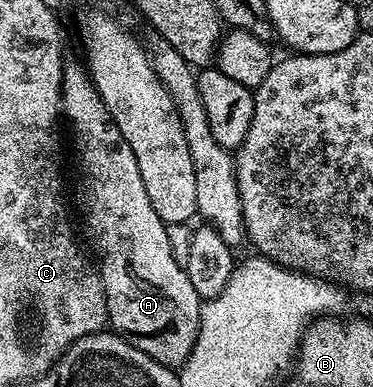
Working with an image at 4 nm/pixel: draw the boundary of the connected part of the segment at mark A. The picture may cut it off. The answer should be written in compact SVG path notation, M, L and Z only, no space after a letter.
M64 64L61 99L62 116L71 120L79 165L87 176L87 186L83 189L83 221L95 248L94 256L105 291L110 328L133 347L145 351L145 355L157 359L157 363L181 367L187 362L197 339L201 299L197 291L193 291L193 283L189 283L186 268L174 257L169 236L166 235L167 224L160 219L157 211L153 211L153 203L149 203L149 194L145 192L145 183L137 167L137 155L133 155L133 147L129 147L125 135L121 135L121 127L117 127L113 115L109 115L109 107L105 107L97 87L91 81L86 64Z

